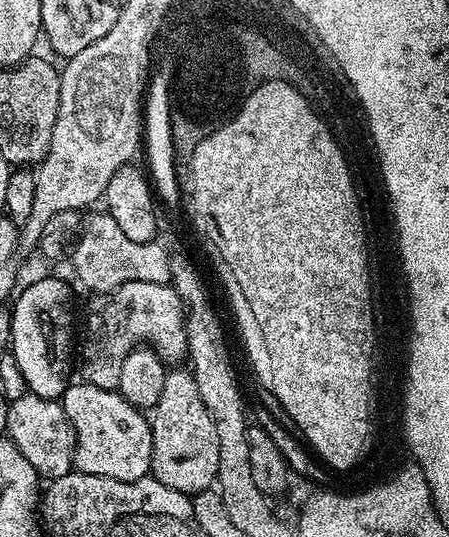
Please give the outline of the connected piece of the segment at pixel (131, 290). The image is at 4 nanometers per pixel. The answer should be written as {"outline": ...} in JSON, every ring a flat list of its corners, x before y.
{"outline":[[128,282,118,290,110,290,100,301,85,322,85,343,79,346,80,377,84,381,90,382,95,388,117,390,123,360,127,360,131,351,142,344,148,344,156,350,166,364,186,361,189,353,185,331,186,306,172,285]]}

